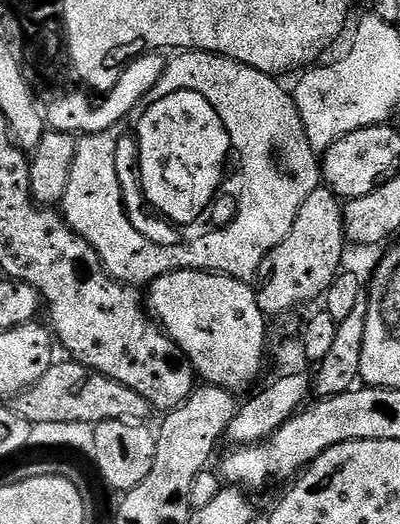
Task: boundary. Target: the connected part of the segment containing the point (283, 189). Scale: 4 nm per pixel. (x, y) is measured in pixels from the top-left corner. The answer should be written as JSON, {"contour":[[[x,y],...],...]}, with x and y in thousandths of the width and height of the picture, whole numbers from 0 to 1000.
{"contour":[[[510,97],[500,105],[468,105],[463,111],[445,113],[445,118],[433,126],[413,130],[408,145],[400,147],[390,162],[380,164],[378,174],[360,183],[353,193],[358,206],[378,204],[383,197],[410,193],[410,185],[420,185],[443,174],[478,174],[480,177],[500,177],[500,185],[510,185],[510,193],[520,193],[528,210],[538,210],[545,219],[545,231],[555,237],[558,256],[573,265],[578,288],[568,298],[555,300],[553,324],[560,334],[580,330],[605,330],[605,338],[573,340],[570,349],[578,349],[578,376],[585,378],[590,399],[585,403],[585,420],[578,422],[568,433],[545,433],[538,441],[515,441],[508,448],[495,448],[488,456],[475,456],[468,464],[383,464],[365,448],[353,448],[350,443],[335,435],[330,420],[315,412],[315,395],[305,389],[305,349],[295,344],[295,279],[305,273],[305,263],[315,258],[313,233],[290,235],[258,252],[230,252],[225,256],[208,256],[195,265],[190,277],[190,300],[180,307],[180,330],[170,336],[170,361],[160,368],[150,389],[150,408],[163,418],[165,427],[185,439],[193,448],[205,452],[240,479],[255,500],[255,511],[275,523],[278,529],[293,532],[295,538],[318,544],[373,544],[388,540],[400,529],[410,529],[433,517],[528,517],[535,525],[568,525],[583,532],[613,532],[618,536],[633,534],[643,527],[650,506],[660,498],[660,490],[670,490],[670,483],[680,475],[690,475],[690,468],[700,468],[700,460],[710,460],[710,452],[720,452],[720,445],[730,439],[730,422],[740,422],[740,406],[750,399],[750,391],[760,391],[760,382],[770,378],[770,368],[780,368],[805,349],[805,315],[800,309],[798,290],[780,284],[780,277],[770,277],[770,254],[760,254],[760,231],[750,231],[750,216],[735,198],[735,183],[723,172],[715,174],[703,166],[698,153],[680,143],[663,143],[650,139],[650,132],[630,132],[620,124],[610,124],[600,116],[580,116],[558,105],[533,105],[525,97]]]}

